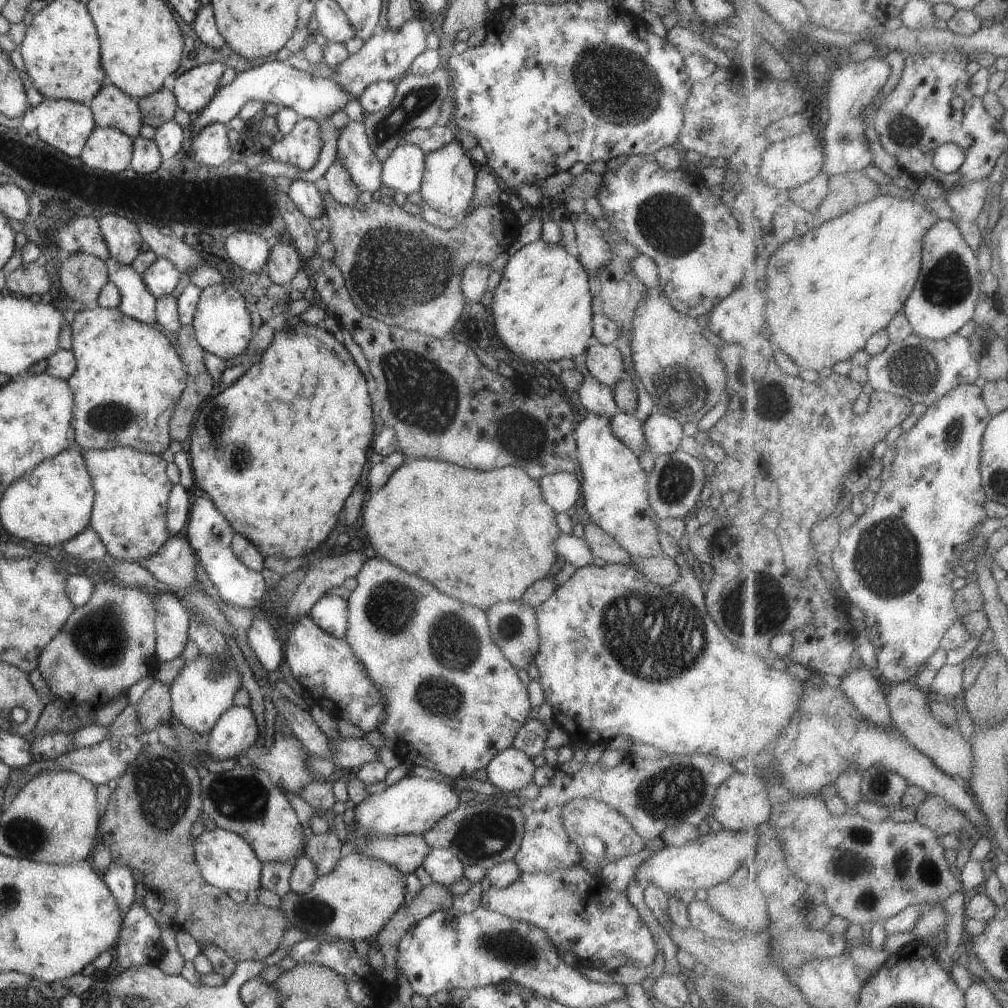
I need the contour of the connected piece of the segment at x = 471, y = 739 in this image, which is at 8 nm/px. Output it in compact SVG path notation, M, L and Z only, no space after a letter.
M381 557L368 559L362 566L356 577L358 586L356 590L350 594L347 600L349 618L347 621L347 632L345 640L347 645L352 648L354 655L362 662L363 669L366 670L368 677L381 690L381 694L385 698L386 718L384 722L378 726L378 732L385 738L385 746L390 748L401 763L412 764L412 766L421 766L443 774L450 779L462 779L470 777L473 772L482 768L486 769L488 764L500 753L512 747L514 738L524 726L526 717L531 711L530 702L528 701L527 686L524 686L522 680L518 677L516 669L502 655L498 646L492 641L490 626L487 615L484 611L470 604L462 604L454 598L448 598L446 594L438 592L438 590L422 580L416 574L409 574Z

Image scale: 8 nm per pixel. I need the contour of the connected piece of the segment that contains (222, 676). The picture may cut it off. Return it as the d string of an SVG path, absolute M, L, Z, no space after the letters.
M200 653L195 660L186 661L169 687L172 718L198 734L209 735L218 720L232 708L236 692L241 687L241 675L231 655L213 657Z

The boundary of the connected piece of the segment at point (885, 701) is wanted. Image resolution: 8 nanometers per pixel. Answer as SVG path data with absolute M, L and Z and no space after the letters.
M866 666L857 668L842 678L841 689L861 708L868 720L885 727L893 727L895 720L888 696L882 690L882 682L874 676L874 670Z

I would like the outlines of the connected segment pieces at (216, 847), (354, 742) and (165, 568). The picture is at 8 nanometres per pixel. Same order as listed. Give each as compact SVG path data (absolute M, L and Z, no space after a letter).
M214 828L204 831L194 841L195 863L203 880L226 894L232 891L242 893L261 888L261 870L264 864L258 860L250 844L242 836L225 829Z
M341 737L338 740L330 740L330 744L334 752L332 762L341 768L350 768L356 772L362 766L379 760L379 750L363 738Z
M184 534L172 535L154 555L139 560L156 580L175 593L186 592L198 586L196 579L197 557Z

